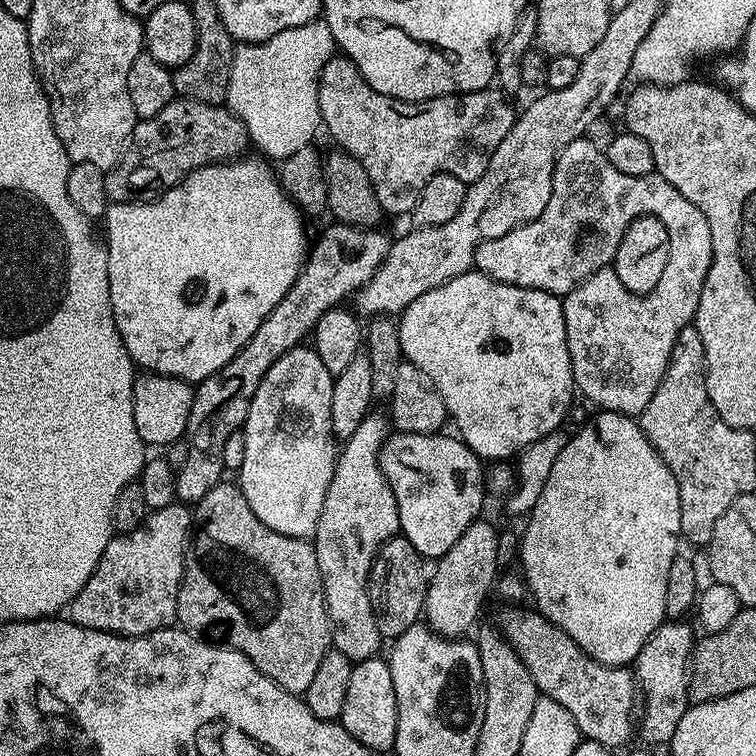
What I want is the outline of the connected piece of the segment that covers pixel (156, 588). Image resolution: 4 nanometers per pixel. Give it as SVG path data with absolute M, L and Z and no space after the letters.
M174 502L170 506L151 509L140 525L134 530L113 535L90 582L78 590L78 594L68 605L67 615L78 626L90 630L112 632L115 636L145 636L163 628L173 627L177 623L178 590L184 577L184 557L190 543L190 533L194 528L194 512L183 502Z

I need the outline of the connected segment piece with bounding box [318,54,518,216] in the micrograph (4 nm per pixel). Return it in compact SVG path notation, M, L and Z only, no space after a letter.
M333 54L328 59L326 66L322 66L318 82L318 106L323 127L326 132L328 128L329 134L340 143L337 145L343 151L362 162L362 170L370 174L372 189L381 209L392 216L411 213L418 202L418 194L422 194L422 186L426 186L436 172L454 174L454 178L466 185L485 176L493 167L502 138L510 134L512 124L518 119L517 113L512 113L508 100L505 93L492 86L477 92L456 92L453 96L429 100L395 100L371 88L366 78L362 78L359 70L352 65L350 57L343 54Z

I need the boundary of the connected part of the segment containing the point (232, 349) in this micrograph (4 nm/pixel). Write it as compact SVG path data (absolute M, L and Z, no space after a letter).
M245 154L231 162L207 164L204 168L196 168L180 183L157 196L154 200L134 204L109 203L108 211L102 217L102 225L108 231L106 247L108 250L108 273L110 274L110 306L114 314L114 322L118 326L118 334L128 351L128 357L137 369L144 372L157 372L163 376L173 376L179 380L199 382L210 378L222 366L250 342L254 330L262 326L266 314L286 298L286 290L294 286L298 274L304 269L304 262L310 251L310 236L304 233L305 217L300 207L284 193L273 165L263 155Z

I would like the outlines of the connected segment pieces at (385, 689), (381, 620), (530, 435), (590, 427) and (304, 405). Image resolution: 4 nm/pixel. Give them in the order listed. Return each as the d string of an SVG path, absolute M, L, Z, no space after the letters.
M379 655L368 660L357 660L352 665L350 683L346 685L346 702L342 706L339 724L347 730L362 746L374 750L377 754L396 747L396 699L394 698L394 678L390 674L387 659Z
M403 534L392 536L383 544L372 559L372 569L368 575L368 593L370 606L374 610L374 622L381 637L395 638L406 634L424 614L424 603L428 597L430 568L425 557L410 546Z
M473 270L458 278L450 278L450 282L446 282L434 290L426 290L426 294L422 294L422 298L414 298L414 302L410 302L410 306L406 306L403 312L399 313L398 323L404 360L418 366L418 370L422 370L422 374L430 374L434 386L438 386L438 394L442 394L442 402L446 406L451 423L456 423L457 430L455 429L455 431L458 433L459 439L463 440L466 447L475 456L479 456L481 461L507 461L509 458L515 457L518 450L523 450L528 445L546 438L546 434L557 431L561 427L560 423L565 423L569 419L569 409L574 404L572 396L574 397L576 383L570 366L570 350L566 342L566 318L561 297L551 296L549 292L542 290L503 284L486 274Z
M597 411L589 415L584 423L579 425L580 433L569 439L568 444L554 458L554 466L550 470L550 478L546 478L546 486L542 486L542 494L538 494L532 511L526 517L524 532L520 536L520 550L518 553L519 567L524 567L522 579L530 596L536 599L535 607L550 622L554 622L578 642L578 646L590 658L603 664L613 666L628 666L635 661L636 655L646 646L646 642L654 634L659 624L663 624L666 617L666 574L670 574L670 566L675 562L681 551L682 537L680 535L680 499L678 498L678 482L662 462L658 450L646 438L639 423L633 417L623 416L617 412Z
M315 347L292 348L266 370L242 429L246 458L238 470L238 487L261 522L290 538L315 537L322 502L334 478L338 441L330 422L333 379Z

